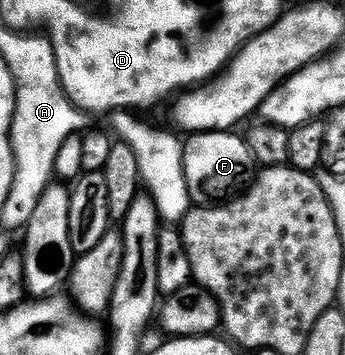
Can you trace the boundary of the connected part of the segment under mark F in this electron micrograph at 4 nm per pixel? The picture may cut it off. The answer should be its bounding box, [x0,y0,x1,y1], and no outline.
[184,131,260,208]

